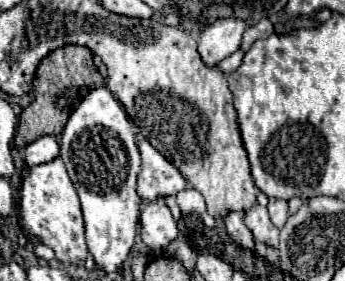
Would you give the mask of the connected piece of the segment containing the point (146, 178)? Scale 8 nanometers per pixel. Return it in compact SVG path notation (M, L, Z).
M150 142L138 144L142 154L142 172L138 174L138 194L142 200L158 200L166 196L176 196L186 188L182 174L162 156Z

